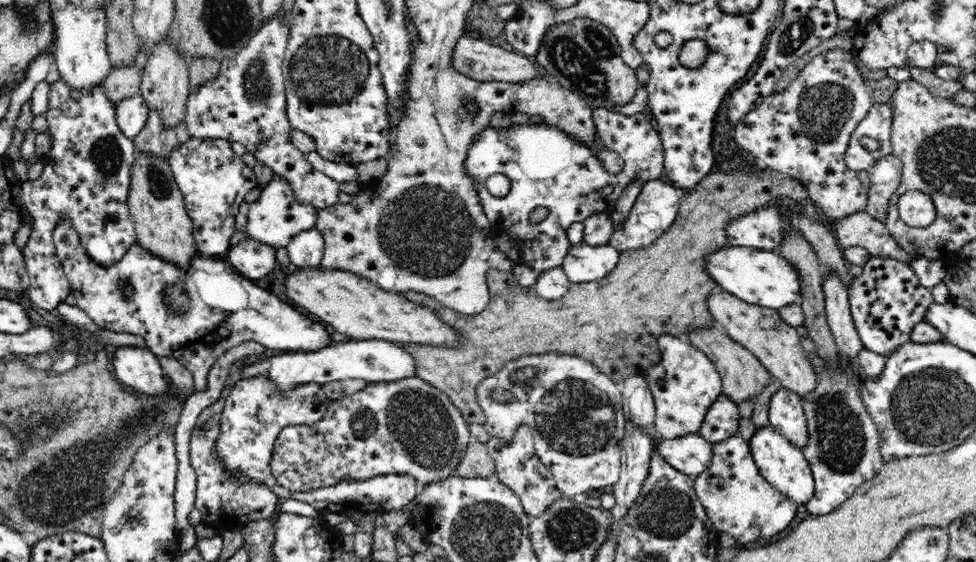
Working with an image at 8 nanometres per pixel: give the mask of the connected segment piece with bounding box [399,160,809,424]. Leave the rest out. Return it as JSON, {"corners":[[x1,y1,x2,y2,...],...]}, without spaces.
{"corners":[[756,160,752,164,740,164,730,172,711,172,692,194,683,194,679,202,678,214,672,226,647,247,639,247,619,253,618,264,610,274,594,282,570,284,568,293,557,301,546,301,538,297,535,289,526,289,525,293,515,281,513,274,496,268,486,271,490,304,479,314,466,316,443,306,436,299,420,292,406,292,402,295,416,304,430,308,440,318,446,318,450,326,458,326,465,344,455,349,414,343,402,343,417,360,417,378,434,385,449,396,449,399,461,410,468,424,485,424,485,414,475,397,475,387,482,380,498,373,508,362,529,354,559,353,569,357,579,357,596,366,605,376,621,384,630,376,642,375,662,361,662,353,657,345,659,337,670,334,682,340,688,340,691,333,698,329,708,329,717,324,710,315,708,300,719,290,717,282,708,275,706,256,730,246,728,226,738,217,745,217,772,198,786,196,794,200,805,200,809,196,806,187,787,174,758,168]]}

